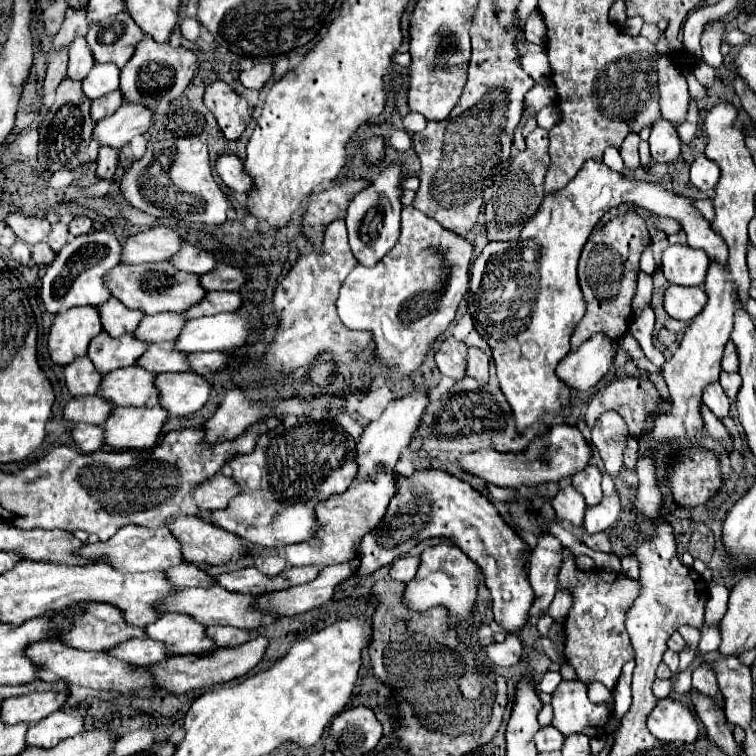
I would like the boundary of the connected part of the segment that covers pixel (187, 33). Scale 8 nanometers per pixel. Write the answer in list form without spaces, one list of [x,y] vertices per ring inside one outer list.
[[[186,17],[184,21],[180,21],[180,27],[182,27],[182,35],[184,35],[188,41],[198,39],[198,35],[200,35],[200,31],[202,31],[202,25],[200,25],[196,19],[192,19],[192,17]]]

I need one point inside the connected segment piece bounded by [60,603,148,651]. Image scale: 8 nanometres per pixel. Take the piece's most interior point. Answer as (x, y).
(101, 627)

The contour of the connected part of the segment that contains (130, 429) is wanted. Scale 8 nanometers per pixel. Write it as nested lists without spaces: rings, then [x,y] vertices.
[[[114,407],[104,427],[104,443],[114,451],[156,447],[168,411],[156,407]]]

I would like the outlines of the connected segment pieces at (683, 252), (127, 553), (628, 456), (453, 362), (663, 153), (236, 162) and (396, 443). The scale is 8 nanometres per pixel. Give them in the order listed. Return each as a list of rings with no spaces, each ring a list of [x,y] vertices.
[[[670,245],[662,255],[662,273],[676,285],[702,285],[708,267],[708,255],[690,245]]]
[[[126,525],[122,527],[112,539],[104,543],[86,543],[80,549],[80,555],[86,557],[104,557],[106,563],[112,567],[118,567],[122,571],[158,571],[158,569],[168,569],[178,563],[184,563],[182,555],[182,545],[178,539],[174,539],[172,531],[168,527],[158,527],[158,529],[148,529],[148,527],[138,527],[138,525]]]
[[[628,435],[628,443],[624,449],[624,467],[634,469],[636,459],[638,459],[638,439],[634,435]]]
[[[450,335],[442,339],[438,351],[434,353],[434,359],[442,375],[460,379],[466,371],[466,345]]]
[[[660,119],[658,123],[654,123],[648,141],[650,141],[652,159],[658,163],[672,163],[680,155],[682,143],[678,139],[676,127],[666,119]]]
[[[222,155],[222,157],[218,157],[216,171],[218,171],[222,181],[230,189],[234,189],[238,193],[244,193],[244,195],[250,193],[250,187],[252,187],[250,175],[246,175],[244,161],[240,157],[236,157],[236,155]]]
[[[418,387],[410,395],[394,399],[394,401],[388,403],[388,407],[380,415],[380,419],[372,421],[364,429],[362,439],[358,441],[358,457],[356,457],[358,479],[360,477],[374,479],[378,465],[384,465],[386,471],[394,469],[400,453],[410,445],[414,431],[418,431],[418,423],[422,423],[422,415],[424,415],[424,411],[426,411],[428,405],[430,405],[430,399],[428,399],[428,391],[424,387]]]

